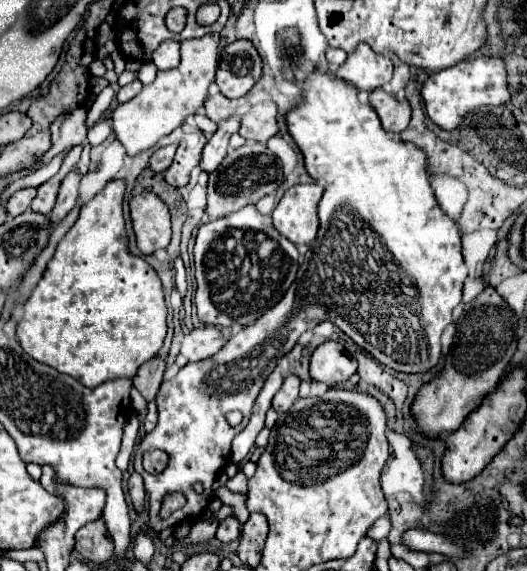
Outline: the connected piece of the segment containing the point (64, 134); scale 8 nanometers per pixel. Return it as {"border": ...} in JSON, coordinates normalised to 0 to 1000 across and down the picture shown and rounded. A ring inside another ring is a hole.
{"border":[[[156,184],[133,198],[114,201],[102,215],[99,215],[99,261],[80,275],[80,282],[65,292],[76,296],[80,289],[95,285],[95,278],[110,268],[118,268],[121,261],[133,261],[140,254],[156,254],[163,247],[163,201],[167,201],[167,187]]]}

